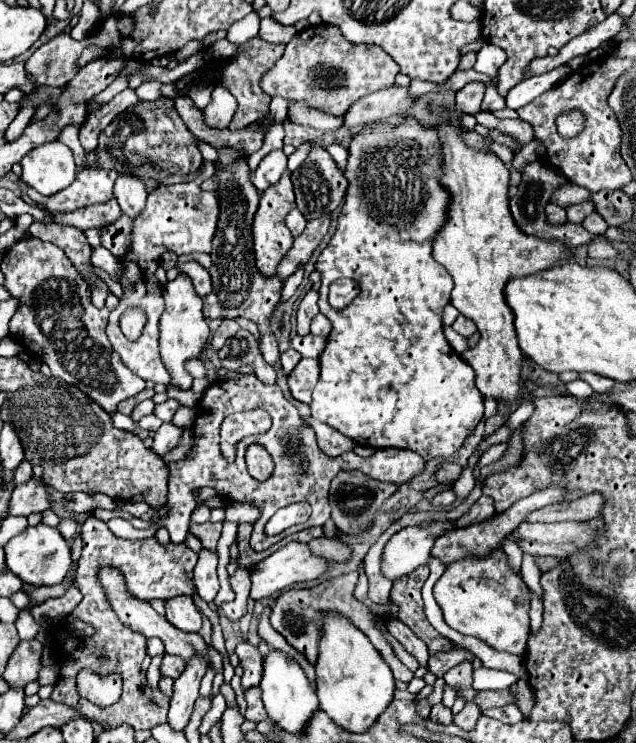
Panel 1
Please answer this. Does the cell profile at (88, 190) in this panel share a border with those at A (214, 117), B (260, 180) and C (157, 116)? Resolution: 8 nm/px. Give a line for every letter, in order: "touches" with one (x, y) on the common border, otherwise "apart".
A: apart
B: apart
C: touches (107, 169)

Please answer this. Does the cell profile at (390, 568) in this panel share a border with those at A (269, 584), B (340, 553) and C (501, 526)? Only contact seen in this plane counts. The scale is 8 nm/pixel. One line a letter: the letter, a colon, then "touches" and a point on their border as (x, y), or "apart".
A: apart
B: apart
C: touches (439, 536)

